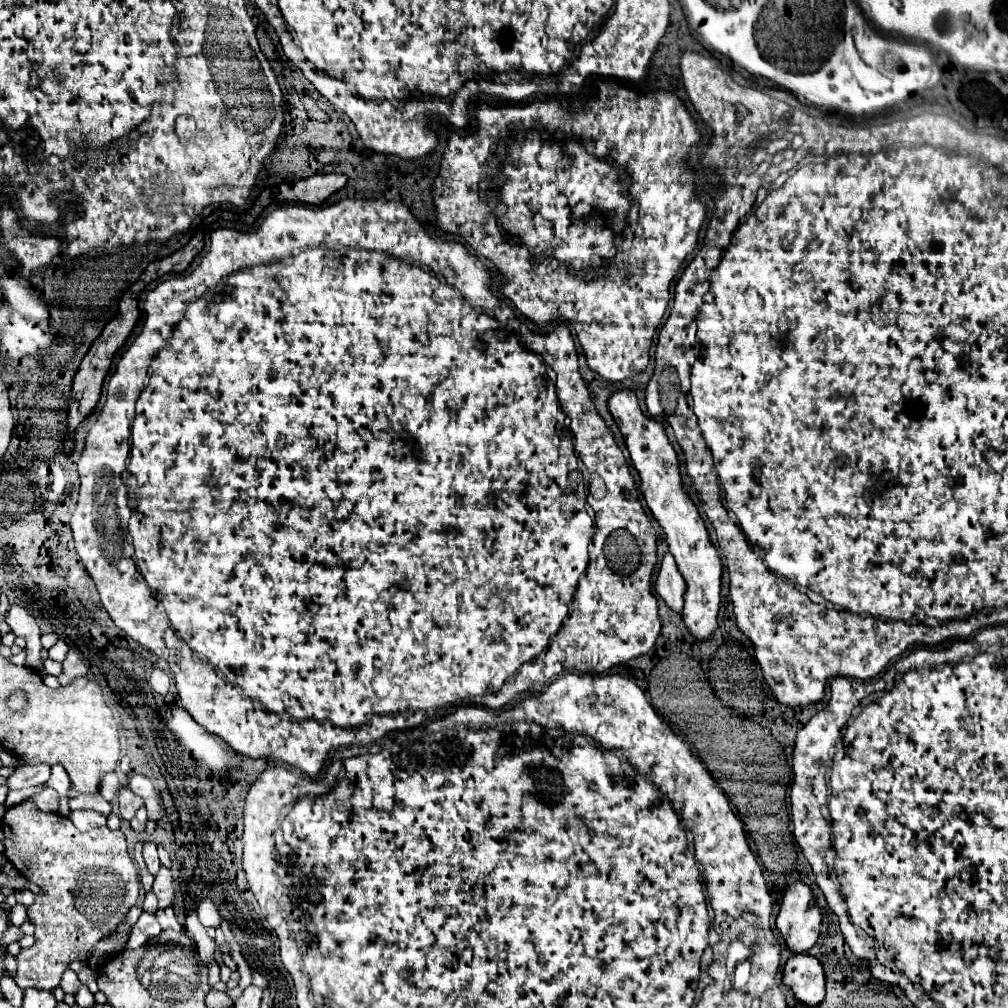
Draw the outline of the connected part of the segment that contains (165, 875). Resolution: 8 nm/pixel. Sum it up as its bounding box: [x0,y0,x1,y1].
[152,867,174,909]

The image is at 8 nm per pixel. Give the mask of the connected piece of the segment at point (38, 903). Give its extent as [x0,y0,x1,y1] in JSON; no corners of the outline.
[2,799,140,989]

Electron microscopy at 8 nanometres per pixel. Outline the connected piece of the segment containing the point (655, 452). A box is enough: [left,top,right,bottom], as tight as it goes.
[608,389,722,639]

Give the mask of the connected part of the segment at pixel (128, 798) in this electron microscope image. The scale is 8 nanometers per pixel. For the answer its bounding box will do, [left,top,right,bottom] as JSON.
[118,787,142,821]

